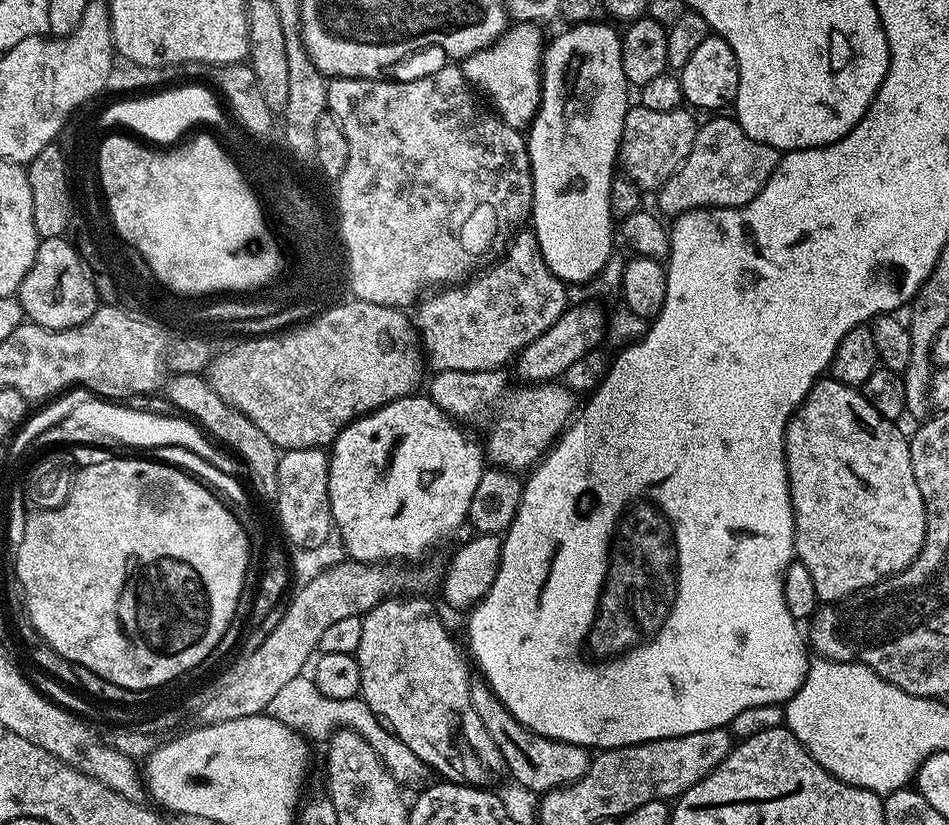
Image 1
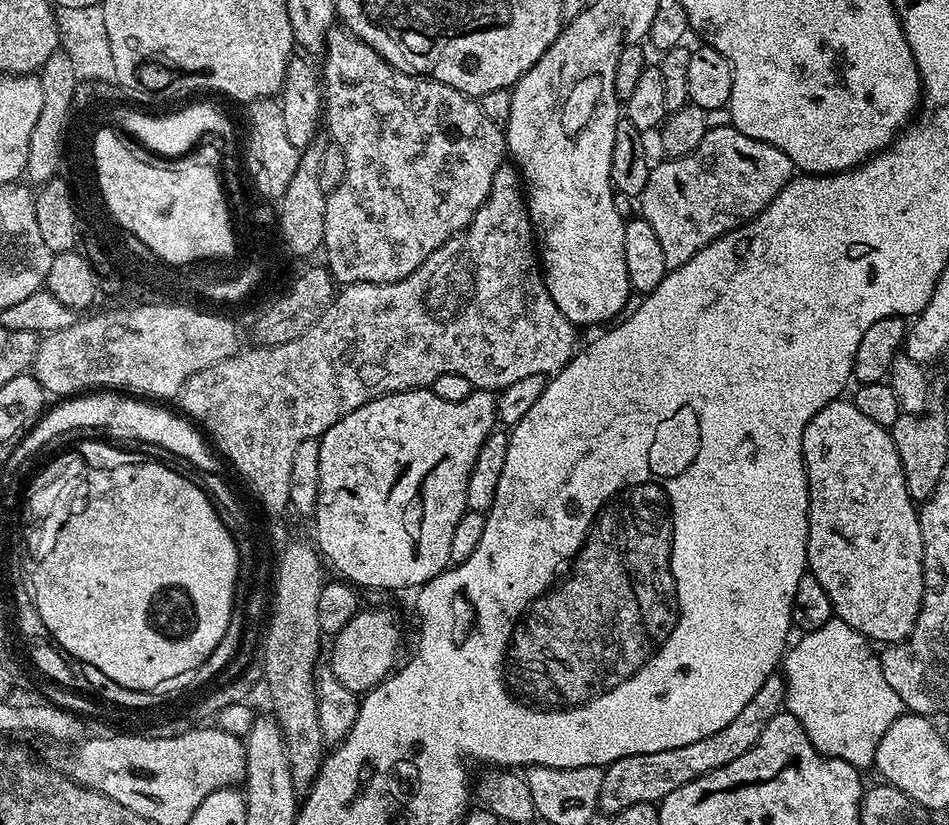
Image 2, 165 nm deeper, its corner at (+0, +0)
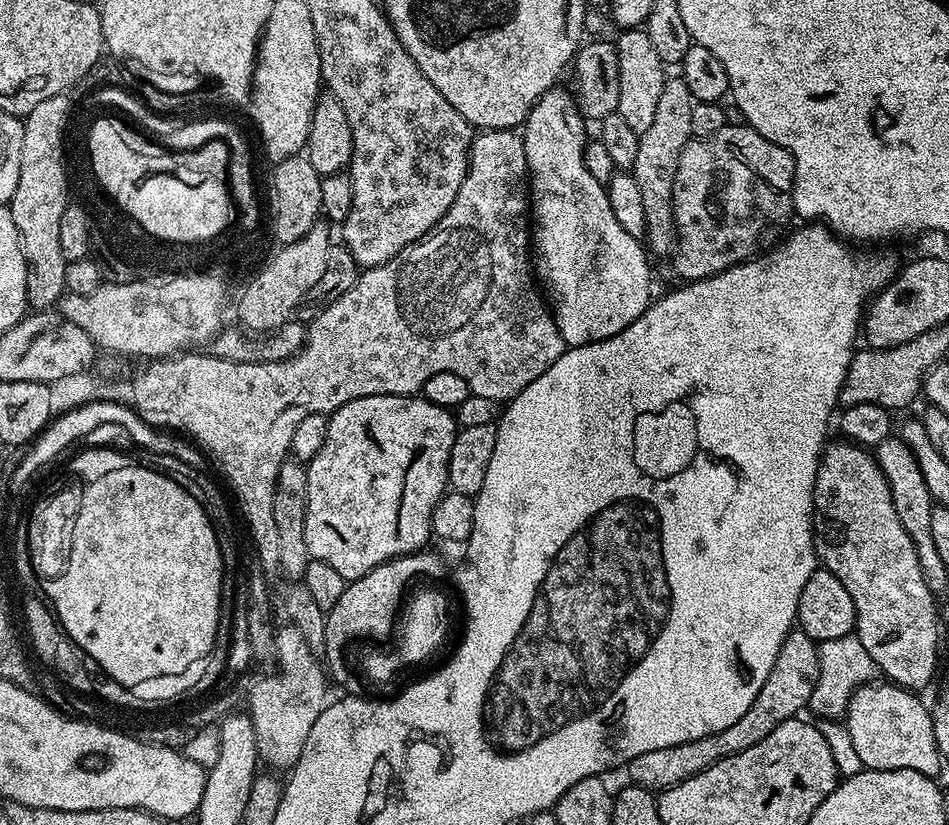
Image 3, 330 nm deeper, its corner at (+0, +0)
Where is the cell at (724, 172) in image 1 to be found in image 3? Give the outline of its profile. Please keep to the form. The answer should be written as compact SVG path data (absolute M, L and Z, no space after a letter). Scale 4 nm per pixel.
M729 123L722 130L718 130L718 134L697 136L689 140L682 150L682 158L678 158L678 174L674 174L672 195L676 247L670 257L670 263L673 270L681 276L681 281L705 280L771 249L785 235L789 227L788 219L793 219L793 186L792 155L782 146L762 138L762 134L743 123Z

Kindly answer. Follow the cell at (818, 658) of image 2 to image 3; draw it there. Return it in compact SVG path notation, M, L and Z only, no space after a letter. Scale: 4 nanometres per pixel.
M856 635L830 638L819 641L818 647L818 682L814 686L814 694L810 694L808 708L816 711L818 715L825 716L828 721L819 725L821 734L826 738L826 746L830 746L830 755L834 757L834 766L839 770L841 777L853 776L865 769L862 758L858 758L858 749L850 738L847 723L835 724L835 716L843 717L848 711L848 704L852 695L863 684L871 684L877 679L878 669L874 658L866 654L866 646Z

